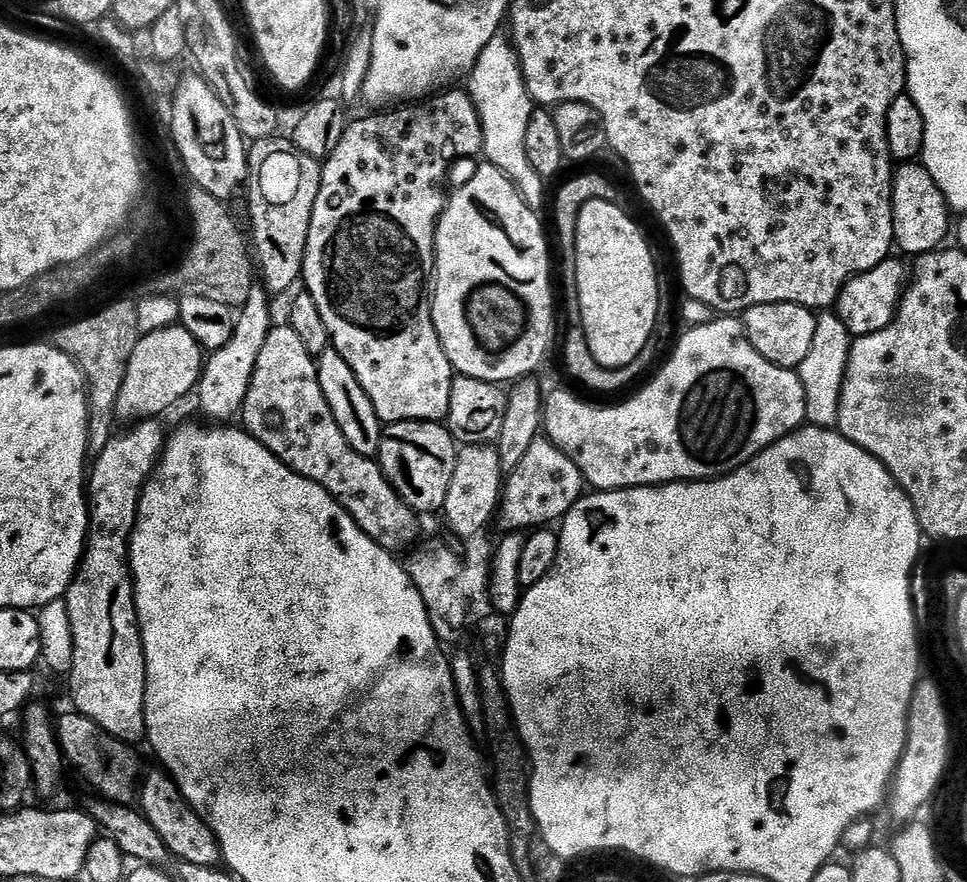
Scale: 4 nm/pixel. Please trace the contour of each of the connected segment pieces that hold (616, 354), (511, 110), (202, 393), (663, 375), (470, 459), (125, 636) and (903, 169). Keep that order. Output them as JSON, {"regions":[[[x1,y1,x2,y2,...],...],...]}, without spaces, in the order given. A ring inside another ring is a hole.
{"regions":[[[605,200,586,202,578,214,576,231,576,285,580,303,579,327,584,329,590,354,607,368,631,368,634,361,645,355,644,347,652,340,656,319,660,316,660,280,656,277,656,260,652,248,640,228,624,213,619,204]],[[497,34,490,38,490,42,486,42,486,50,478,54,478,62,468,73,466,83,466,91,478,110,484,131,483,159,512,179,526,206,543,209,546,181,538,174,538,170,534,170,530,157,526,155,526,126,530,123,534,101,528,93,516,49,507,35]],[[263,283,249,287,243,299,243,305,236,316,234,334,222,350,211,353,205,359,204,370,200,373,198,385,198,397,200,396,200,408,209,416,212,422,232,422,241,415,246,402,246,394,250,390,250,382,254,374,254,365,258,363,258,354,270,330,274,327,271,314,273,301,270,293]],[[715,318,706,325,689,327,688,333,676,344,672,357,664,364,664,369,641,390,637,396,624,400,621,404,612,404,609,408,603,408,600,404,587,404,579,400,572,392,548,392,544,401,543,431,549,440,566,454,574,462,574,466,580,468,585,481,593,489,601,492,618,492,621,488,651,488,657,484,678,484,689,480,714,480,718,476,726,476,734,468,741,468,752,457,758,455,764,448,770,447,784,436,797,431,807,421,806,414,806,390,802,390,799,371,791,368,783,368,758,354,750,342,750,338,744,329,743,319,740,318]],[[465,444,457,451,454,478,450,478,450,490,442,509,454,535,471,538,489,527,488,523,497,515,505,480,506,473,492,444]],[[159,419,137,421,128,432,117,433,110,442,106,442,106,448,102,453,94,457,90,464,90,471,86,476,86,491,88,494,88,543,84,546,84,557,80,559,80,567,76,570,76,577,72,580,72,585,68,588,66,599,70,610,70,626,74,634,74,666,66,677,68,688,72,691,71,707,77,712,81,712,86,718,90,718,102,730,106,730,111,736,116,737,121,742,127,742,133,746,139,745,139,740,145,739,144,730,144,691,146,690,146,658,144,657,144,647,140,637,140,623,136,613,136,587,132,584,132,562,128,559,128,549,132,543,132,531,136,529,136,515,140,509,140,497,144,494,144,488,148,484,160,462,160,456,164,452,164,445,167,444,167,431,164,432]],[[904,162,895,169,892,178,892,234,897,249,905,252,908,258,935,252,950,236,950,209,938,182,930,178,923,163]]]}

